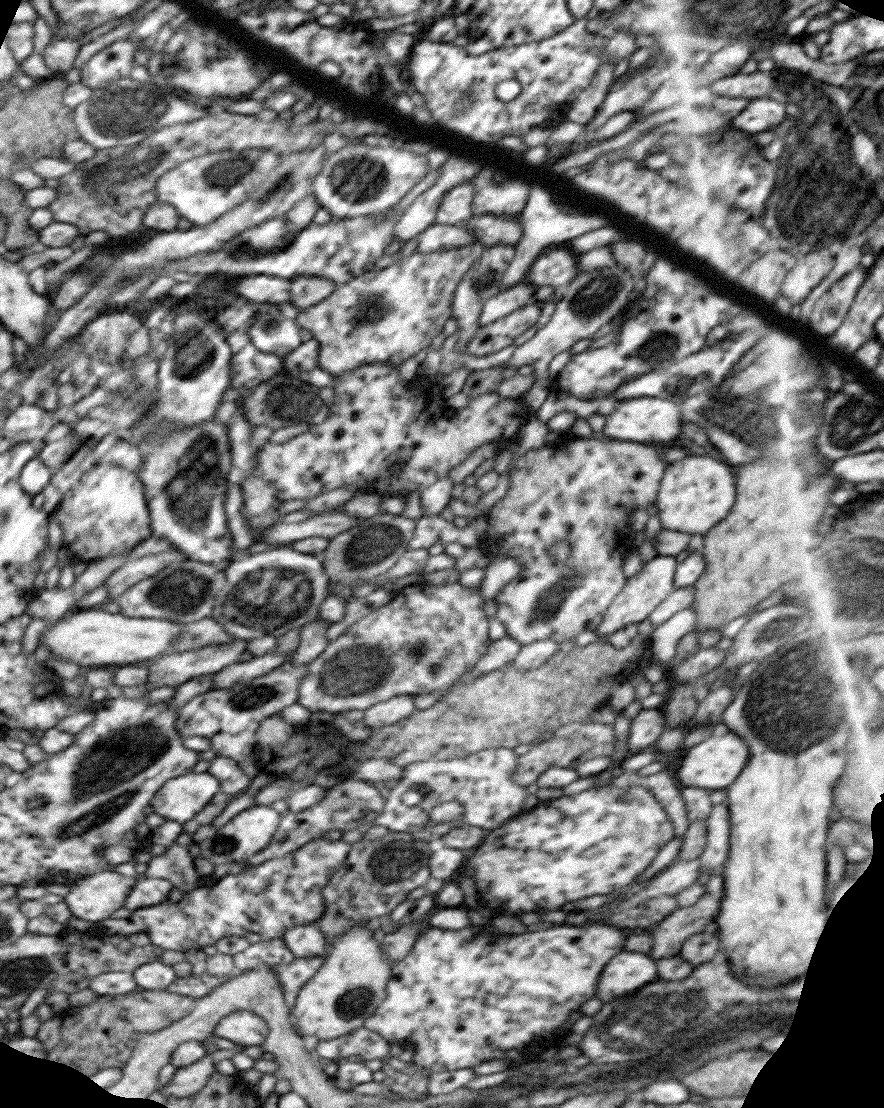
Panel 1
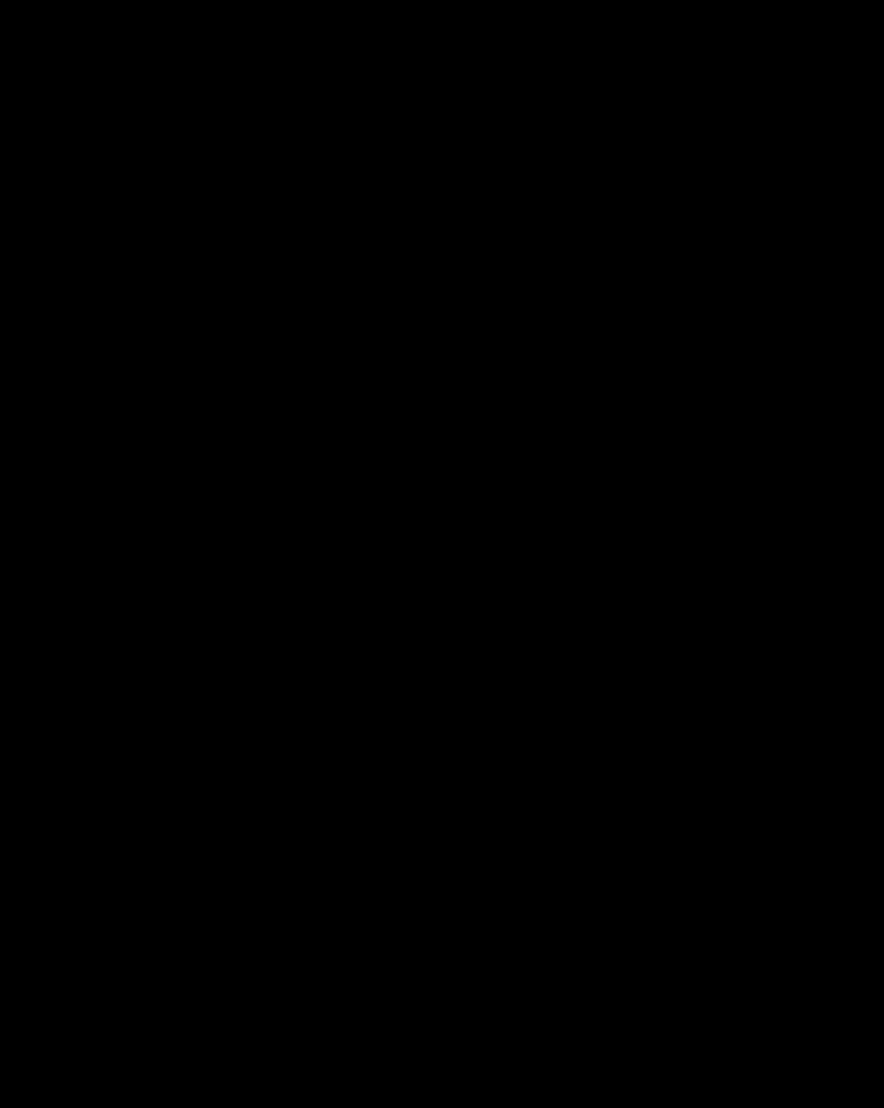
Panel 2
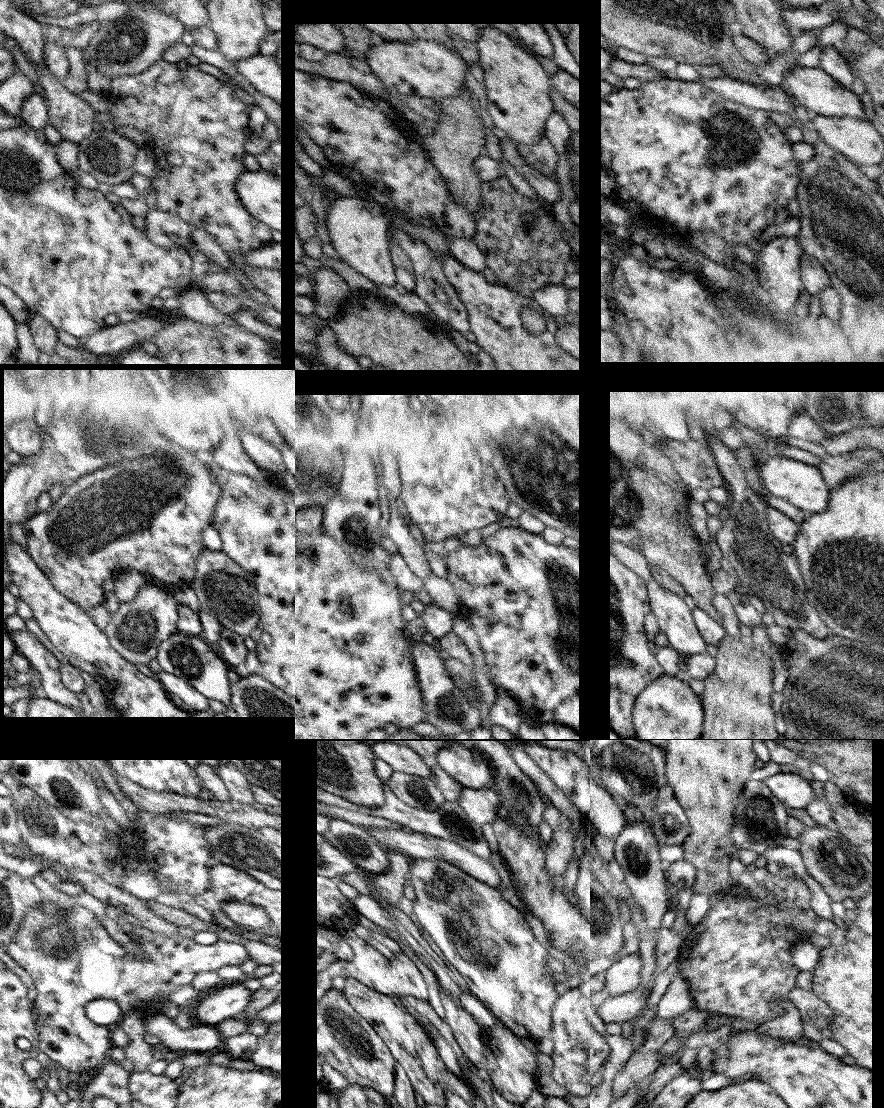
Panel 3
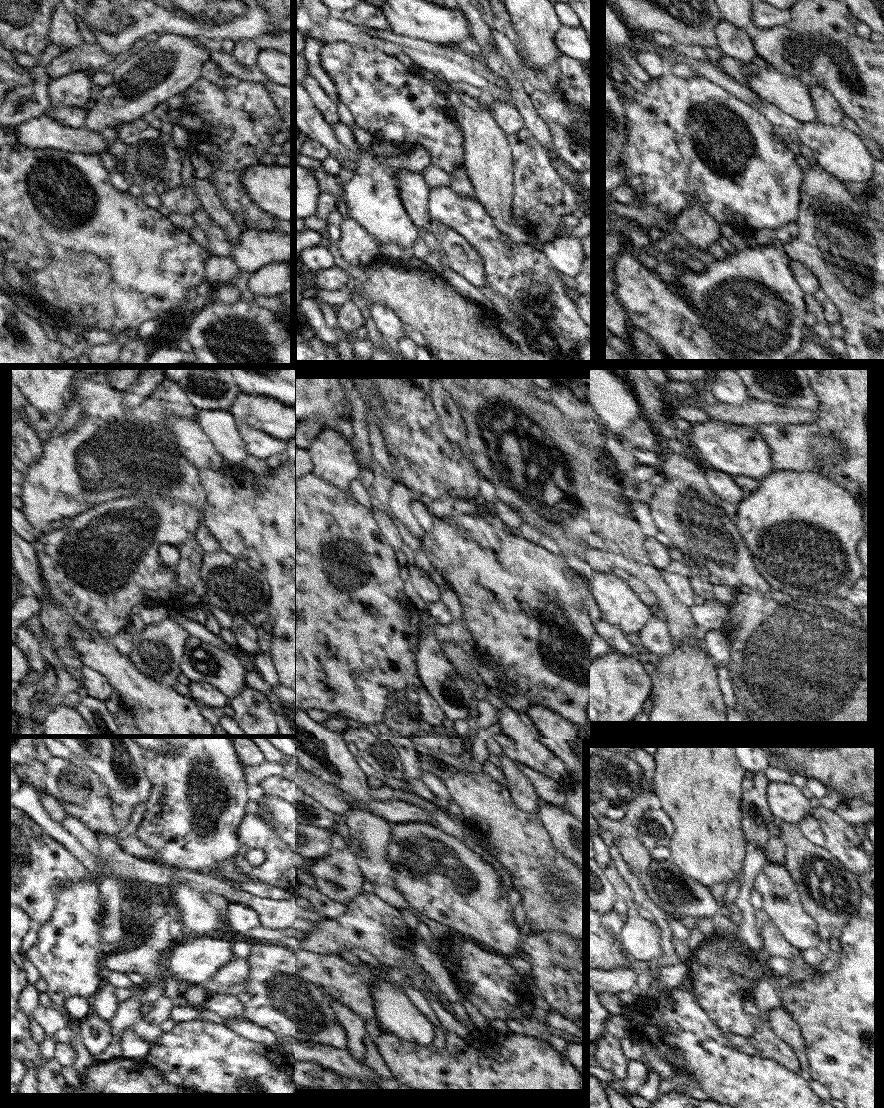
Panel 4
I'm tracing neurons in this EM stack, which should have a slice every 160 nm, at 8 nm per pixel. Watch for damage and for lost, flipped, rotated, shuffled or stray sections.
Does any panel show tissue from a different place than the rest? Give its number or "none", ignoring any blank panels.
none

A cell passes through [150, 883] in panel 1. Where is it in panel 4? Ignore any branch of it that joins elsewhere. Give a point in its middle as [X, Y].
[282, 68]

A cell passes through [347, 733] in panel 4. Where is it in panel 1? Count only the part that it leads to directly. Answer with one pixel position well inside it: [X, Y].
[514, 298]

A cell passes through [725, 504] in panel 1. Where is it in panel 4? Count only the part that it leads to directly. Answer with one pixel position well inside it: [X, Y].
[612, 688]

